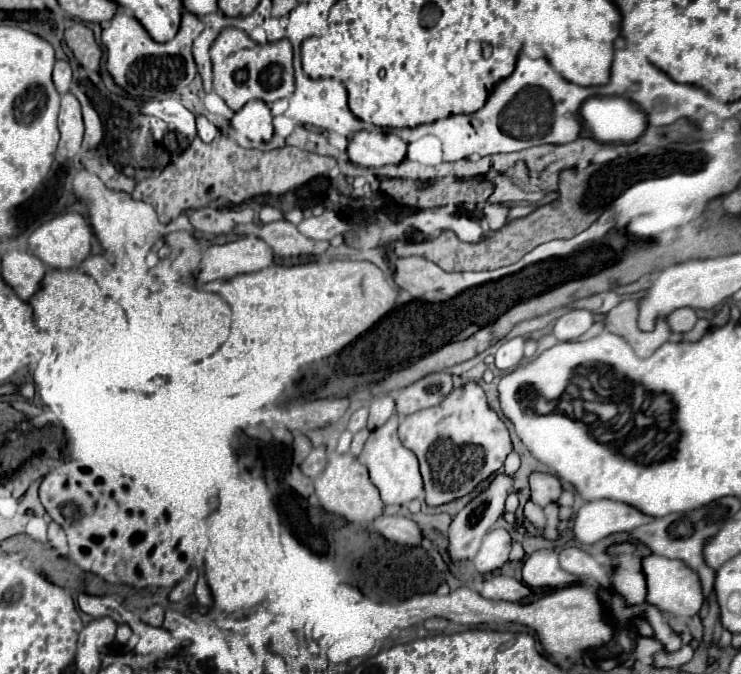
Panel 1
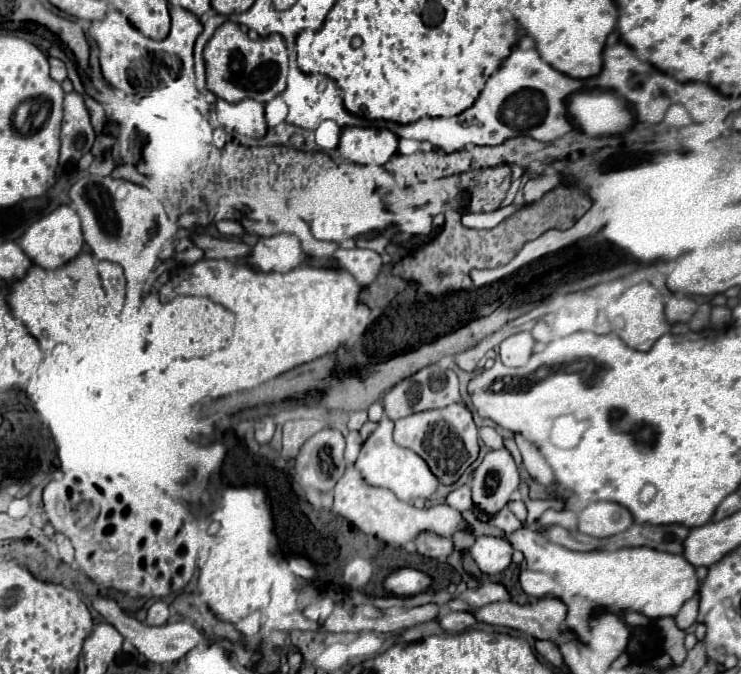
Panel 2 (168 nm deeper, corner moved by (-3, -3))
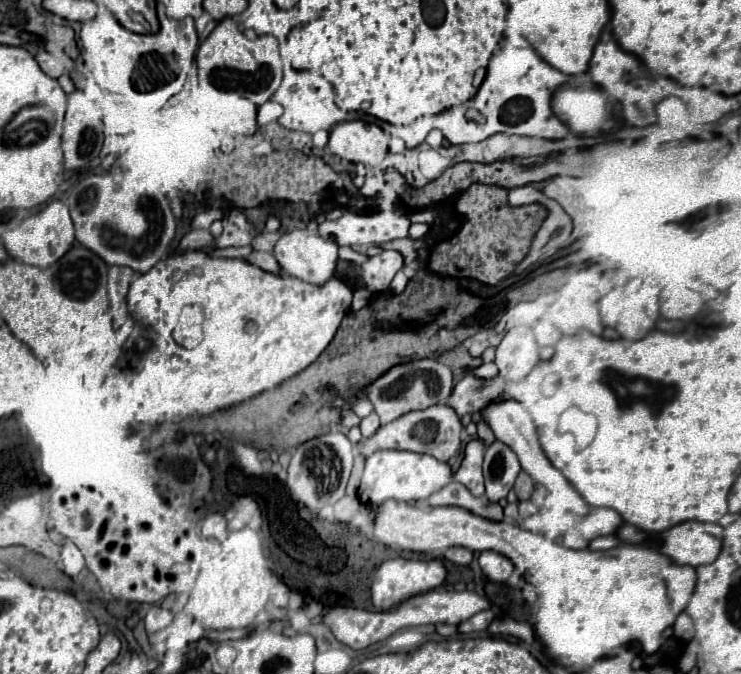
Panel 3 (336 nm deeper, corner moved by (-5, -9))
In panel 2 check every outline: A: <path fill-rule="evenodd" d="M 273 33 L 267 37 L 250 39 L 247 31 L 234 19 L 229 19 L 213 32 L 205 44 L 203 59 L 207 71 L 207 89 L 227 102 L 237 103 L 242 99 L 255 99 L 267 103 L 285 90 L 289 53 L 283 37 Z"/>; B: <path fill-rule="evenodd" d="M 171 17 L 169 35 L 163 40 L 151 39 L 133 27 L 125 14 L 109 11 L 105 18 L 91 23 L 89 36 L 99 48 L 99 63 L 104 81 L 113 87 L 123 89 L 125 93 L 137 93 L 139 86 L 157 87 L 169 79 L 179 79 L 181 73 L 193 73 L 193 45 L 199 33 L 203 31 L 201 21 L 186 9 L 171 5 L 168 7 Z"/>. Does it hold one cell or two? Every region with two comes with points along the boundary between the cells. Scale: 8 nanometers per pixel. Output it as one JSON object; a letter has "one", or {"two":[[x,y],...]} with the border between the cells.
{"A":"one","B":"one"}

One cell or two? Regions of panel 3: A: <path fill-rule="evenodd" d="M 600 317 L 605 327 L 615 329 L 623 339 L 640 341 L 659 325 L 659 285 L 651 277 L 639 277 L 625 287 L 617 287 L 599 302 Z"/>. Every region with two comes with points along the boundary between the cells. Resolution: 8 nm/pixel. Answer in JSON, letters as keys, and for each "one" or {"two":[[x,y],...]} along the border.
{"A":"one"}

